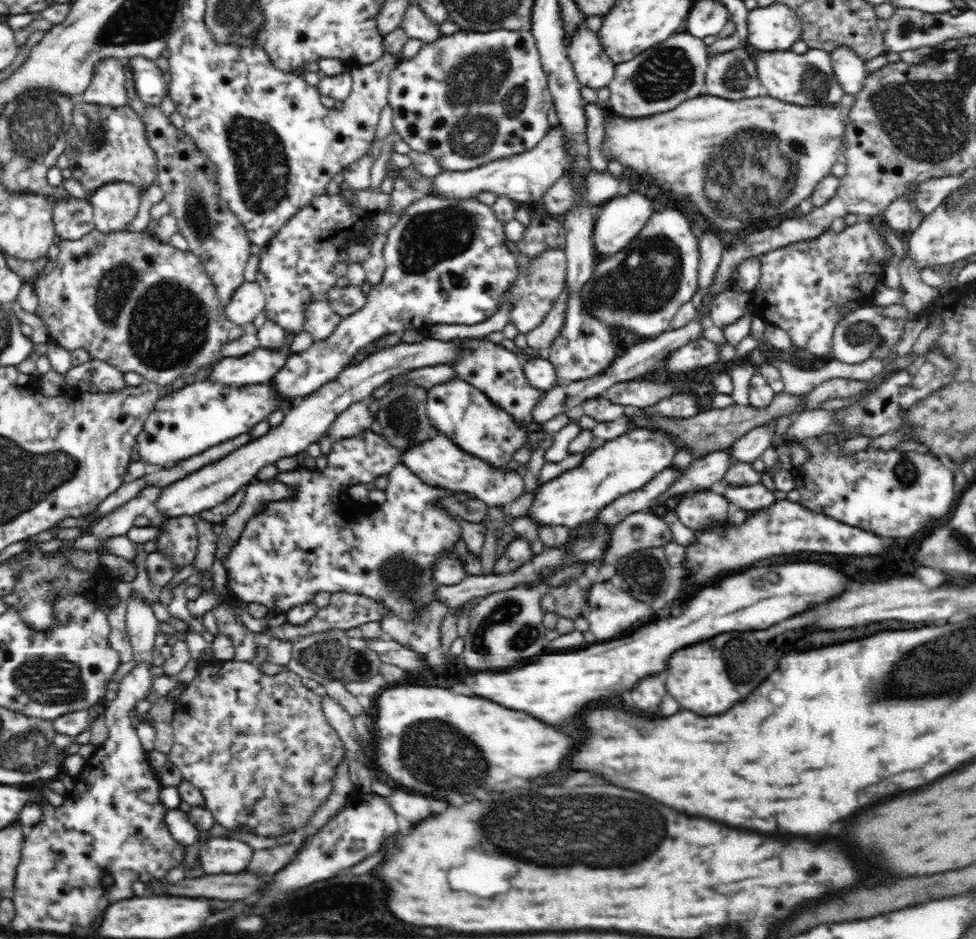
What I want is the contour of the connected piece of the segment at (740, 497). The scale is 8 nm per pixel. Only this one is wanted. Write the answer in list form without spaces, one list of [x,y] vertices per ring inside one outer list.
[[[762,482],[750,486],[734,486],[727,483],[724,490],[725,499],[734,509],[742,509],[747,513],[753,513],[758,509],[767,509],[776,500],[774,493]]]

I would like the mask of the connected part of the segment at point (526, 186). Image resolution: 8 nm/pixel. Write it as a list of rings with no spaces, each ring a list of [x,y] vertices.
[[[560,124],[556,128],[551,128],[540,142],[531,149],[515,154],[500,160],[480,165],[478,168],[471,168],[465,171],[443,170],[440,174],[432,177],[432,187],[434,194],[446,196],[454,199],[477,198],[477,194],[482,191],[490,191],[494,196],[504,195],[519,203],[533,204],[542,198],[543,194],[572,166],[572,157],[566,149],[566,138]]]

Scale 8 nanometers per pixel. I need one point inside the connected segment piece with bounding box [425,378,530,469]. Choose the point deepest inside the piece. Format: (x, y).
(465, 415)

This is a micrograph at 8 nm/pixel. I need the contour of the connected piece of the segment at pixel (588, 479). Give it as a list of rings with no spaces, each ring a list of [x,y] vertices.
[[[630,427],[622,435],[594,449],[577,468],[572,468],[572,470],[560,474],[554,480],[540,485],[526,516],[540,522],[541,526],[564,525],[569,529],[573,529],[583,522],[591,521],[597,515],[597,512],[600,512],[601,508],[608,506],[613,500],[616,500],[619,496],[624,496],[627,492],[642,488],[656,474],[660,474],[662,470],[669,468],[675,454],[679,451],[676,443],[680,442],[674,442],[672,435],[668,435],[666,431]]]

